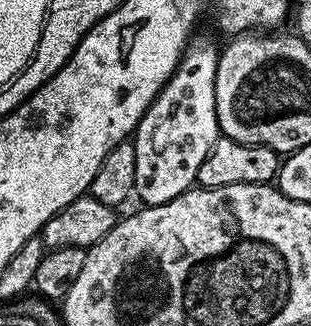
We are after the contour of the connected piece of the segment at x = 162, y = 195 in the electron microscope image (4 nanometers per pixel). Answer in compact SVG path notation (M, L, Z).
M192 44L173 75L165 83L165 87L153 99L153 103L145 111L135 129L133 140L137 151L137 183L134 196L140 197L144 206L160 205L177 199L177 195L186 193L196 184L195 176L201 171L201 163L205 163L205 155L217 143L221 136L217 123L217 103L215 102L215 80L217 79L217 63L220 50L211 45Z

